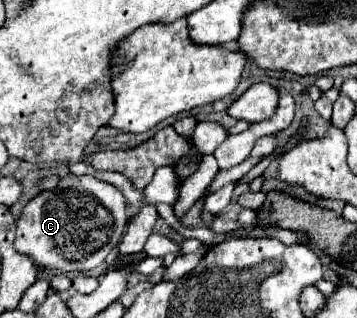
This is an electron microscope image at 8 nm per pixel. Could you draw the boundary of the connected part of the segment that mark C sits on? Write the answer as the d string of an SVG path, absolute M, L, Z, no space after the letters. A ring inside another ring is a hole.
M64 176L52 190L40 192L34 200L26 204L22 210L20 220L16 222L16 250L20 254L26 254L34 260L36 266L42 268L54 268L62 274L72 272L88 272L104 262L108 252L120 242L124 228L128 224L128 212L126 212L126 198L124 194L108 182L98 180L96 176Z

